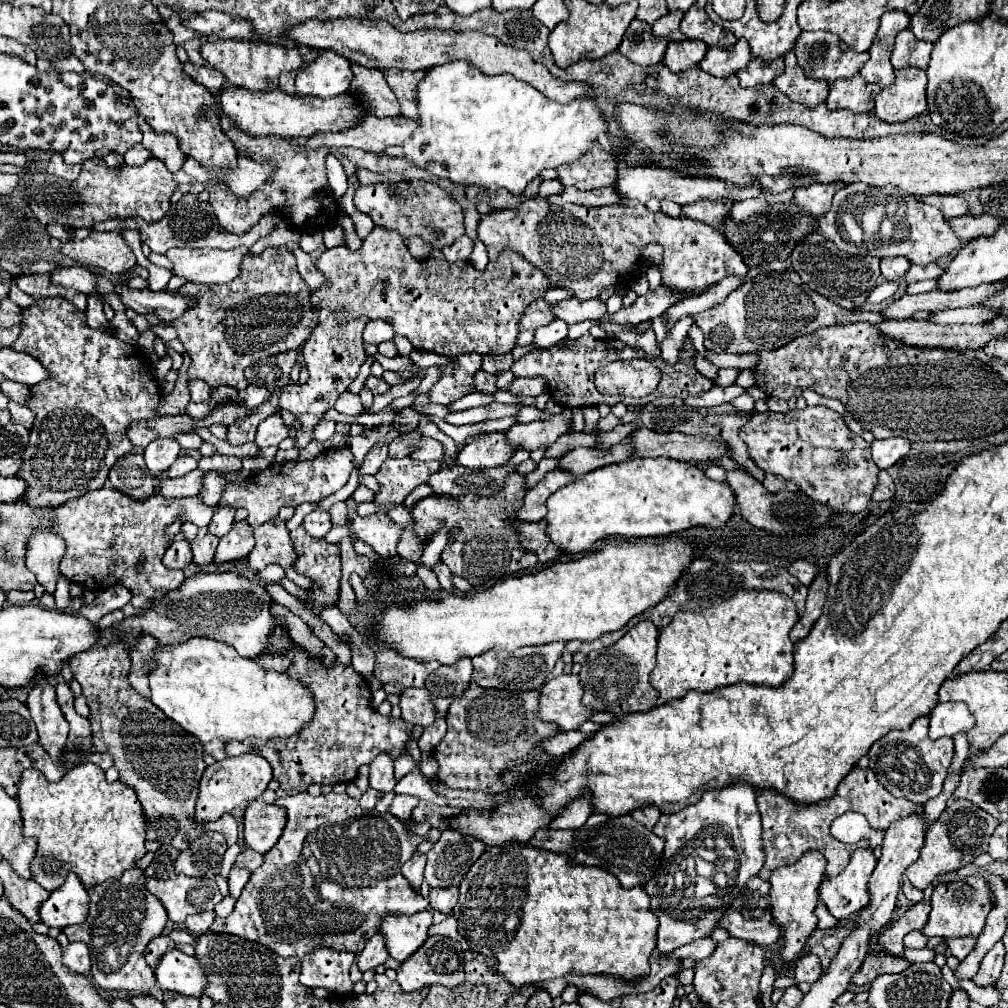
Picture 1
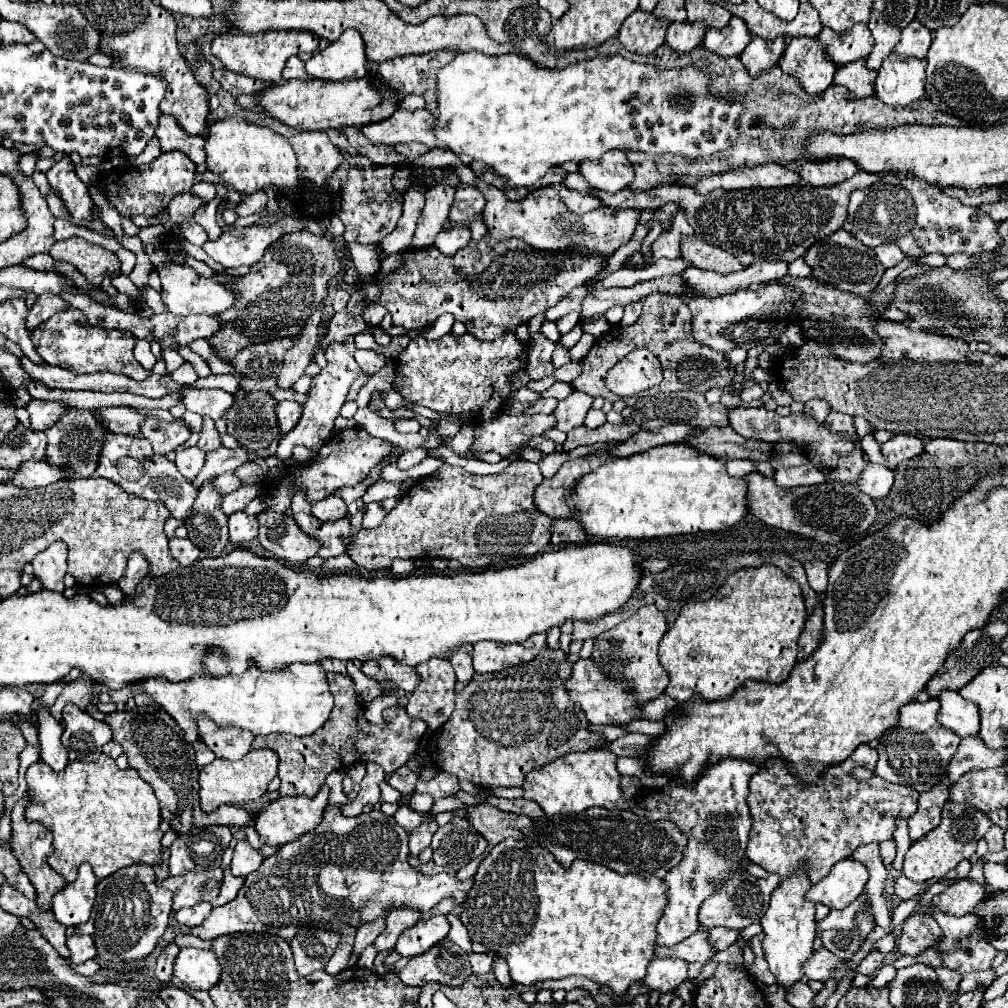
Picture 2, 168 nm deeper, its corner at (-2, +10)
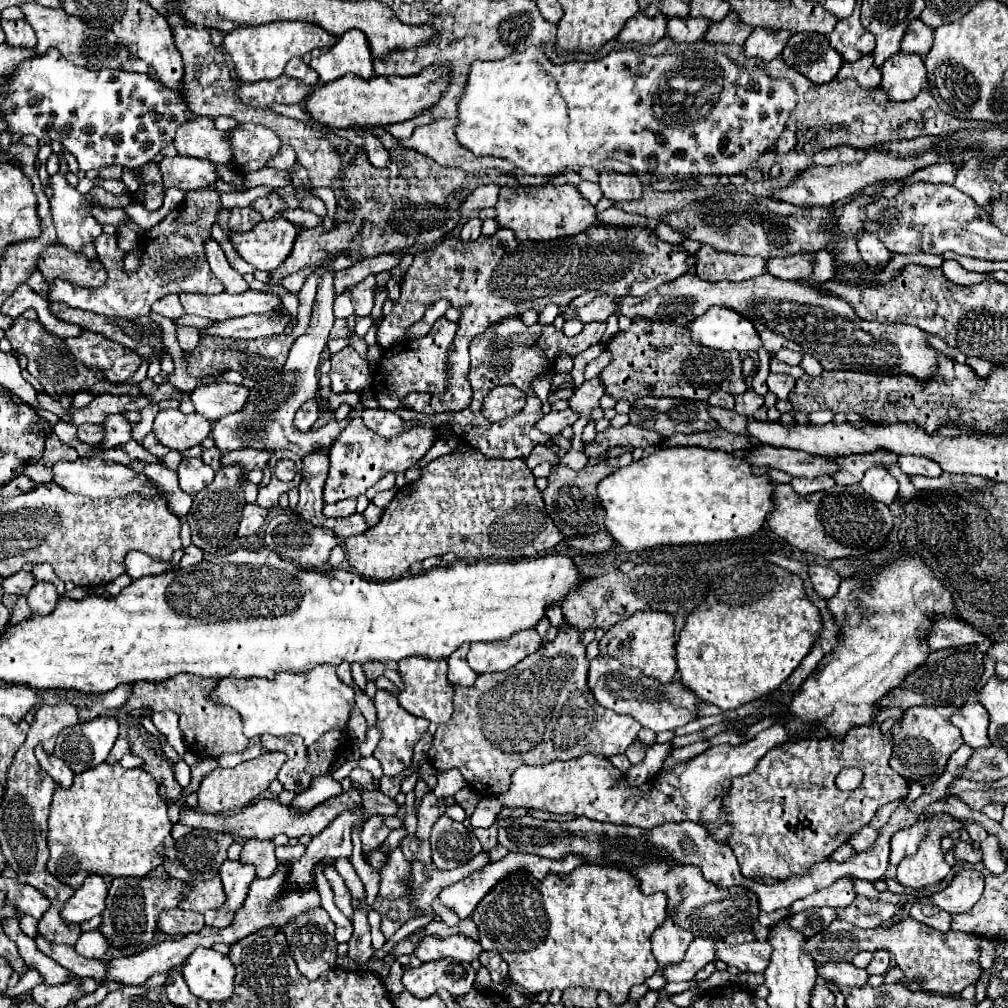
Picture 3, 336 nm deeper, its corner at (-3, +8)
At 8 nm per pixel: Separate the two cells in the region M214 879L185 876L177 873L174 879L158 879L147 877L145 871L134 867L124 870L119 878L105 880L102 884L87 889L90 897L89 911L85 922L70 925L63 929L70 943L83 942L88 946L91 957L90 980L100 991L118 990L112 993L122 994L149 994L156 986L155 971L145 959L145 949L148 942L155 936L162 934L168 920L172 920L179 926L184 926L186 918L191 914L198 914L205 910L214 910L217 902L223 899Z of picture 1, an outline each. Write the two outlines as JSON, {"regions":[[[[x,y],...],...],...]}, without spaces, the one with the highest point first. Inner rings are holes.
{"regions":[[[[134,867],[124,870],[119,878],[105,880],[102,884],[88,888],[87,894],[90,897],[90,903],[85,922],[63,929],[70,943],[83,942],[88,946],[91,957],[89,978],[93,985],[99,987],[100,991],[104,993],[106,993],[104,990],[118,990],[112,993],[147,995],[156,986],[155,971],[146,962],[145,949],[148,942],[163,933],[162,930],[169,919],[160,900],[146,889],[146,878],[145,871]]],[[[177,873],[174,879],[147,877],[146,889],[160,900],[169,920],[184,926],[186,918],[205,910],[214,910],[223,899],[214,879],[185,876]]]]}

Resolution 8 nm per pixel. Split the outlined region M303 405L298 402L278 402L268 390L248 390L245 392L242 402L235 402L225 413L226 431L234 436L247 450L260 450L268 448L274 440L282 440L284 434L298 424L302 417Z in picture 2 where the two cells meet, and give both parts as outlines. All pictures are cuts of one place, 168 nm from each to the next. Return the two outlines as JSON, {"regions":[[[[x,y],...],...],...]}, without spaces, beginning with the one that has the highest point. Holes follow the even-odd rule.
{"regions":[[[[248,390],[242,402],[235,402],[225,413],[226,431],[234,436],[247,450],[268,448],[274,440],[282,440],[284,433],[279,431],[279,422],[275,407],[279,402],[268,390]]],[[[281,401],[275,407],[279,422],[279,431],[288,434],[290,430],[298,424],[299,418],[302,417],[303,405],[298,402]]]]}

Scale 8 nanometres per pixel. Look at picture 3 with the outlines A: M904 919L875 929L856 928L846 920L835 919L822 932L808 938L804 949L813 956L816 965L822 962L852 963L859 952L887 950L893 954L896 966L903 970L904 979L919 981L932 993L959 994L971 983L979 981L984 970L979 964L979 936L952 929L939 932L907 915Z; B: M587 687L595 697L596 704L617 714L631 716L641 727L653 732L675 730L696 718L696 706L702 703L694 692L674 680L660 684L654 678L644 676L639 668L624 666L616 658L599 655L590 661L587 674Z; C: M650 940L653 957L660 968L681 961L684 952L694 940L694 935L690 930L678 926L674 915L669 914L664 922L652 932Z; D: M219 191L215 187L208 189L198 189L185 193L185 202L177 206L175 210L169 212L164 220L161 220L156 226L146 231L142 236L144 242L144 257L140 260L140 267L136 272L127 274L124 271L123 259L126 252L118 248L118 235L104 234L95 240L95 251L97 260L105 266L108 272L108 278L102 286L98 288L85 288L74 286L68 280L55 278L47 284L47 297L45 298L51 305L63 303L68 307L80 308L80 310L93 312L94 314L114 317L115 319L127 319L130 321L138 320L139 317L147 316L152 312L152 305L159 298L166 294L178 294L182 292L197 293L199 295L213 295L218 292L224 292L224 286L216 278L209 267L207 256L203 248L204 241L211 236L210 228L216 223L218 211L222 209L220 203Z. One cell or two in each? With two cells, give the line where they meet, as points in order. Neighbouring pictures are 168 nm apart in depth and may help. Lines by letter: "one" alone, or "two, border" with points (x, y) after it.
A: one
B: one
C: one
D: one

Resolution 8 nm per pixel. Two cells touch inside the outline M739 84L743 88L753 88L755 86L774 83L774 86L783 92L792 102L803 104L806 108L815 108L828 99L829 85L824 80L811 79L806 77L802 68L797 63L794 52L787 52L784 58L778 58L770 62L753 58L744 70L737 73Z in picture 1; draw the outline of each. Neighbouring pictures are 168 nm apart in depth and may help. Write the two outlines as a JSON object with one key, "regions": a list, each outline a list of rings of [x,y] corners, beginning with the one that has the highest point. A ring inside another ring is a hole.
{"regions":[[[[793,51],[787,52],[784,59],[784,72],[774,79],[774,86],[792,102],[803,104],[806,108],[815,108],[825,103],[829,94],[828,83],[806,77]]],[[[753,58],[747,68],[737,73],[737,78],[743,88],[753,88],[773,83],[774,79],[784,72],[784,67],[784,58],[778,58],[770,62],[760,58]]]]}

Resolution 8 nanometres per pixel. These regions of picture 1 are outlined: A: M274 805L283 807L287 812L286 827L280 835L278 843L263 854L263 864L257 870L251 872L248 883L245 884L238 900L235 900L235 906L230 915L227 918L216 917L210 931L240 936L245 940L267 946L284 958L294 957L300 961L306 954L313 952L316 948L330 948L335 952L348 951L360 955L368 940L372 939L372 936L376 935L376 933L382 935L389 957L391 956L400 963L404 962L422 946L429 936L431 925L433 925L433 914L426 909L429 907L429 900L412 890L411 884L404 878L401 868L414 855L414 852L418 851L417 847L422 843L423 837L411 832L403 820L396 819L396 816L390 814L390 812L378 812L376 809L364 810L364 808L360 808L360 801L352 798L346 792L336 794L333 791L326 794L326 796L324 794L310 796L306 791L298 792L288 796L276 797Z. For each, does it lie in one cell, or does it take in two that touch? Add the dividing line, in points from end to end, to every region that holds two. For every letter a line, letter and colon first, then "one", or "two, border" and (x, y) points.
A: two, border (426, 910), (423, 909), (413, 913), (387, 913), (379, 921), (378, 932)

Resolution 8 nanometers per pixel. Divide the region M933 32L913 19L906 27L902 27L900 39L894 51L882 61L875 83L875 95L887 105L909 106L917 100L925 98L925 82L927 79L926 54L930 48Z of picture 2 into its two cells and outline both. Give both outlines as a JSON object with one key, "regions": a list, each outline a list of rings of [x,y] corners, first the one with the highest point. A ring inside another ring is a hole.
{"regions":[[[[913,19],[906,27],[902,27],[894,52],[906,57],[926,59],[932,38],[933,32],[920,20]]],[[[888,54],[875,83],[875,95],[887,105],[909,106],[925,98],[926,59]]]]}

